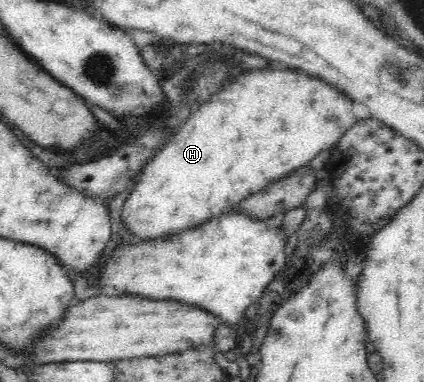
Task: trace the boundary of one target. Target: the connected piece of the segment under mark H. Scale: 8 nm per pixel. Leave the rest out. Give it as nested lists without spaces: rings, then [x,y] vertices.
[[[283,66],[283,69],[275,69],[275,71],[252,71],[245,72],[237,77],[231,77],[231,80],[225,83],[216,94],[211,94],[211,97],[204,104],[201,104],[197,111],[190,113],[185,125],[179,128],[179,131],[171,136],[165,145],[150,159],[149,163],[143,167],[143,171],[136,179],[135,189],[129,193],[127,201],[121,207],[121,215],[119,216],[121,216],[121,222],[123,222],[125,230],[131,234],[132,241],[150,242],[151,240],[174,236],[187,228],[205,223],[223,212],[235,209],[239,202],[246,200],[256,191],[262,190],[268,183],[289,175],[291,171],[295,171],[303,165],[308,165],[309,161],[320,151],[325,151],[333,144],[337,144],[346,130],[359,121],[351,112],[352,102],[345,93],[329,86],[320,78],[307,75],[296,69],[285,69],[285,66]]]

